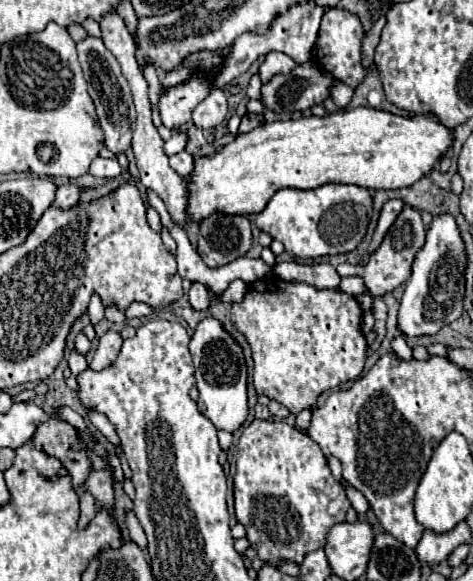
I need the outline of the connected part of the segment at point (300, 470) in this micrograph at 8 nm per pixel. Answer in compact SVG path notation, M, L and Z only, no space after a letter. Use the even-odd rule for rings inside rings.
M253 420L241 434L239 444L233 448L231 476L235 482L237 522L245 526L247 540L257 556L269 564L277 564L281 560L301 564L305 554L325 546L329 528L345 522L345 512L351 506L345 490L335 482L319 444L313 442L305 432L291 428L285 422Z

